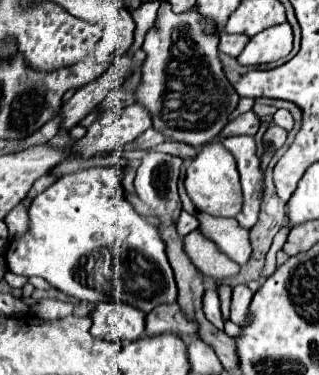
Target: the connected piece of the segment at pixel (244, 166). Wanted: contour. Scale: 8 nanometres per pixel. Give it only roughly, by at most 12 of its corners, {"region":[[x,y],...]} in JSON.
{"region":[[253,136],[221,140],[233,154],[243,184],[241,228],[259,218],[263,172]]}

